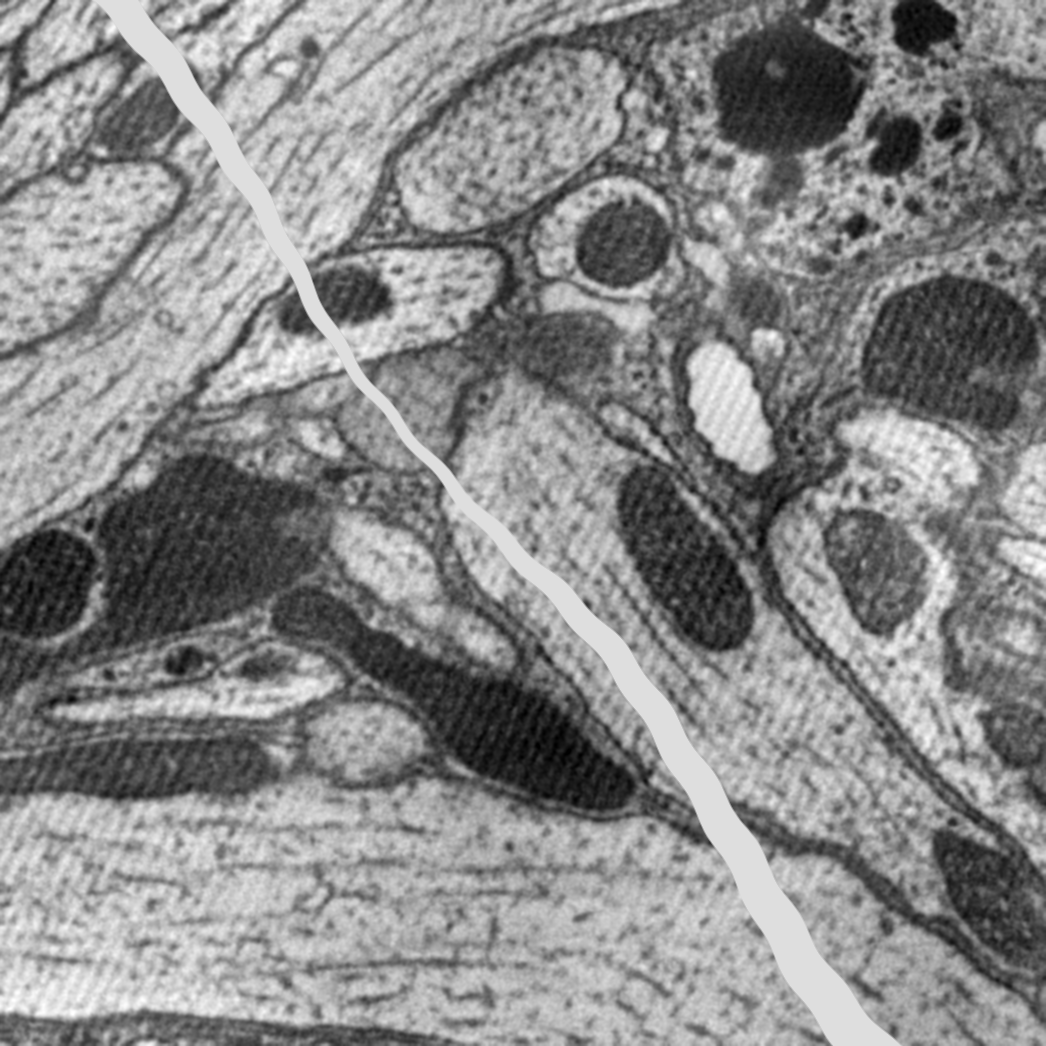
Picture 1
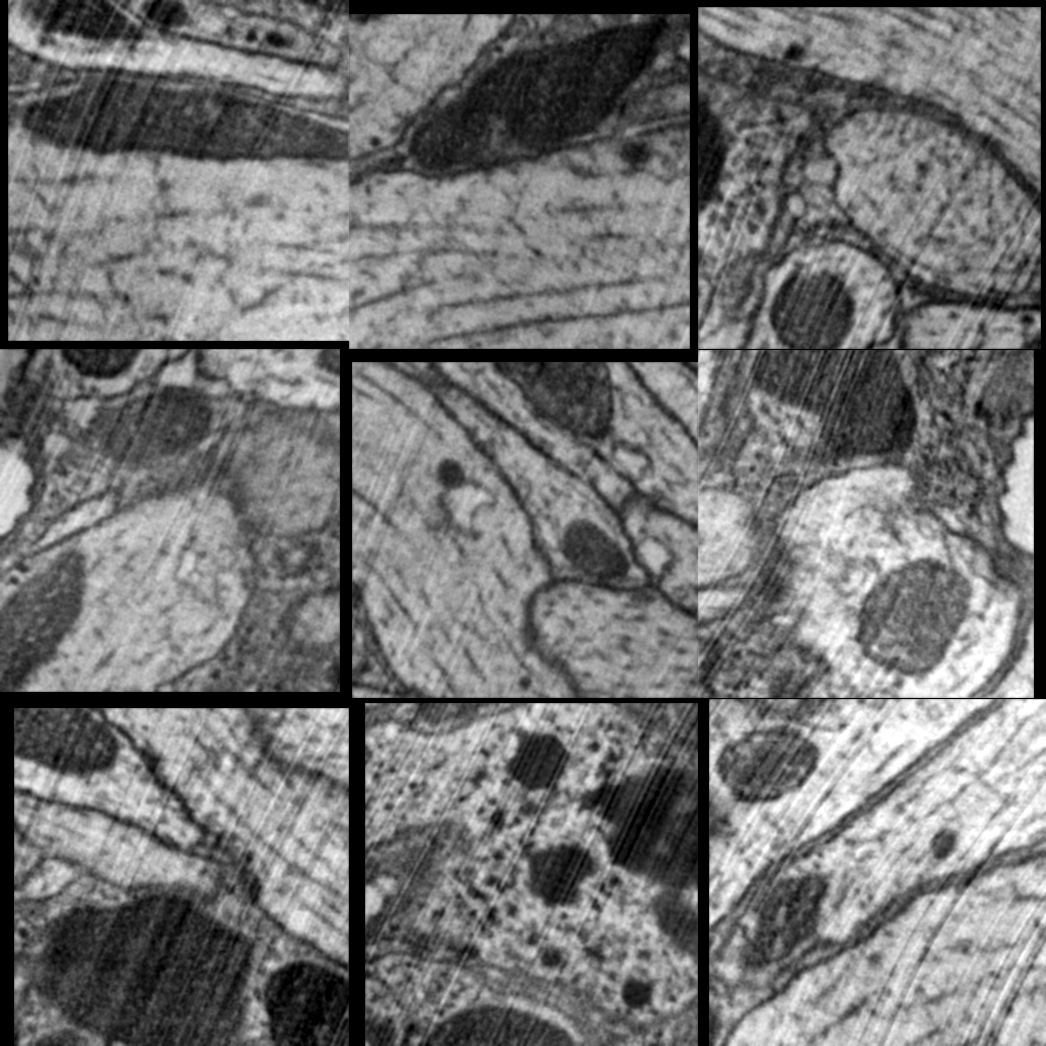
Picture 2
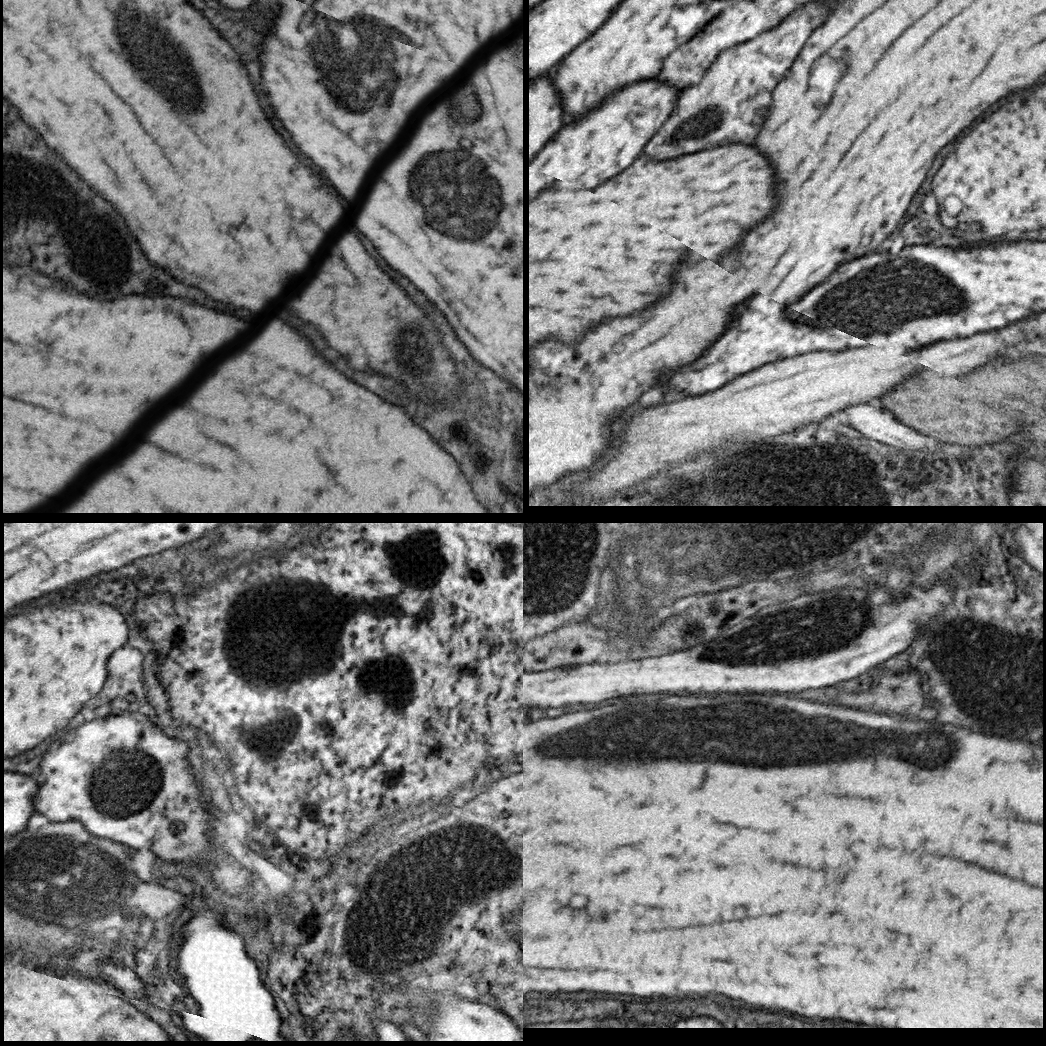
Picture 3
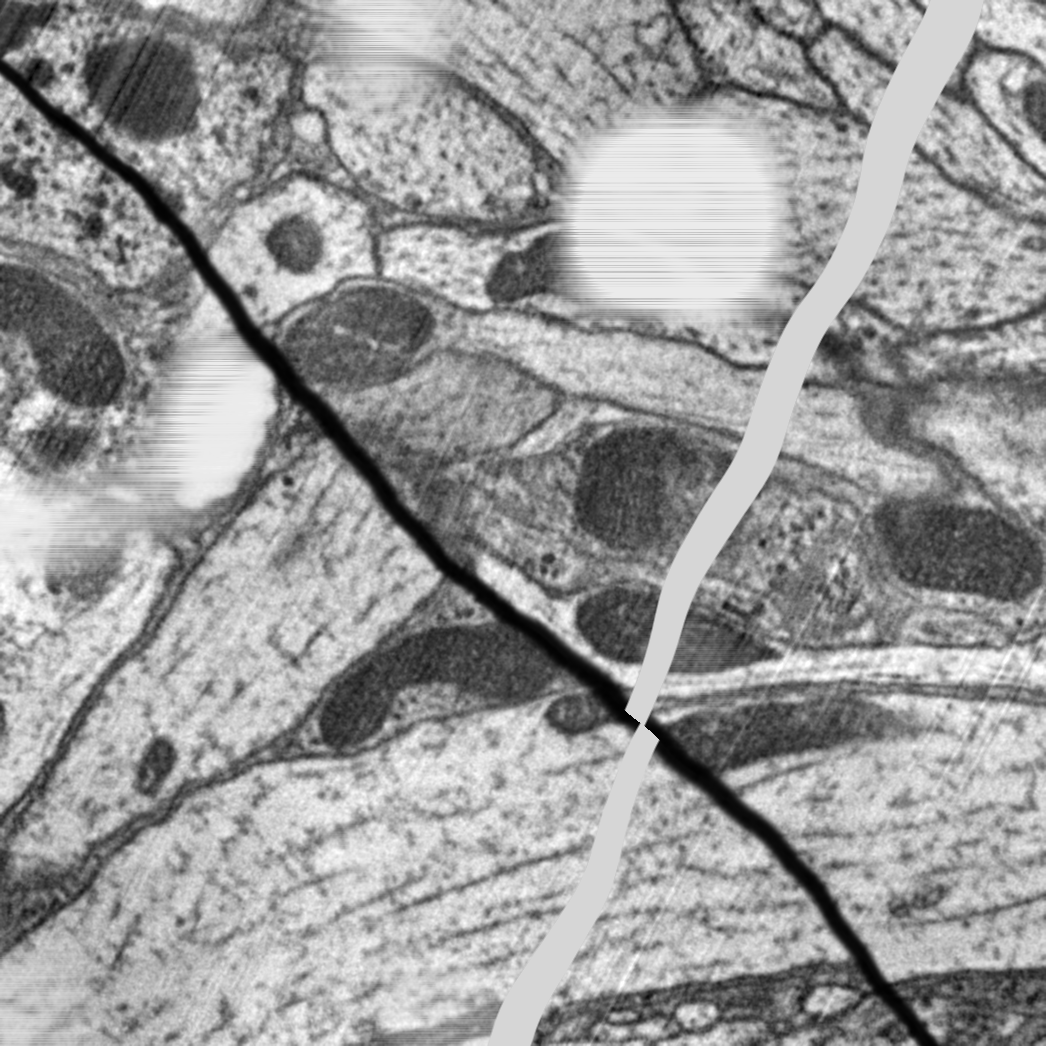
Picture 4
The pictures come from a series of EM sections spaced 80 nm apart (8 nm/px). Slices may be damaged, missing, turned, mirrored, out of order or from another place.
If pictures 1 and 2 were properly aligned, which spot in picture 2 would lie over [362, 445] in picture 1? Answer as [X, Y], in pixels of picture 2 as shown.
[23, 876]

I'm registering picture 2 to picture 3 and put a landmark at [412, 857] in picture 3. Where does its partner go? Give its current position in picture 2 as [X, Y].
[531, 1036]

